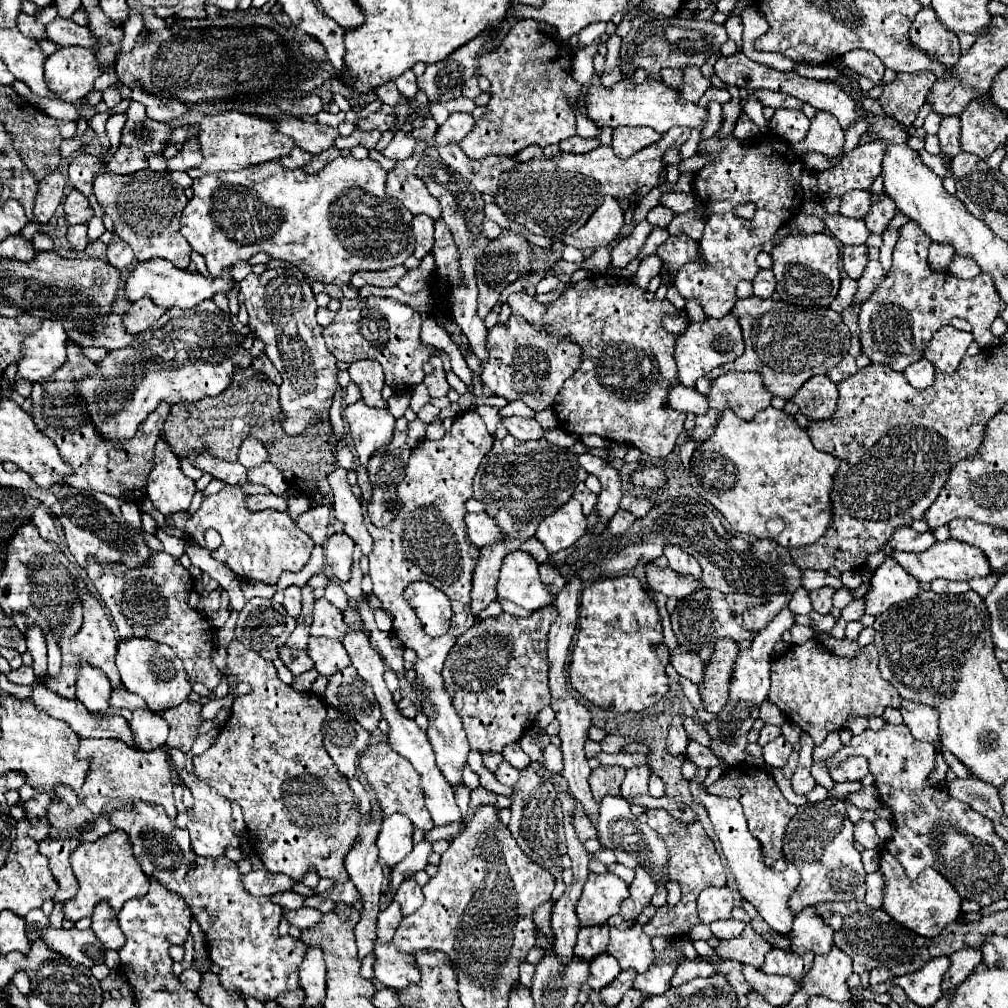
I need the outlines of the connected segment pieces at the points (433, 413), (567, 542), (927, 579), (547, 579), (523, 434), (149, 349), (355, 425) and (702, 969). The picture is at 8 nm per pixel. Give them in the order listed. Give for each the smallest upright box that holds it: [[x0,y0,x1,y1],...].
[[417,405,439,425],[535,499,587,553],[893,539,991,583],[539,561,567,595],[503,417,543,441],[75,299,251,441],[343,401,395,465],[671,957,715,987]]

